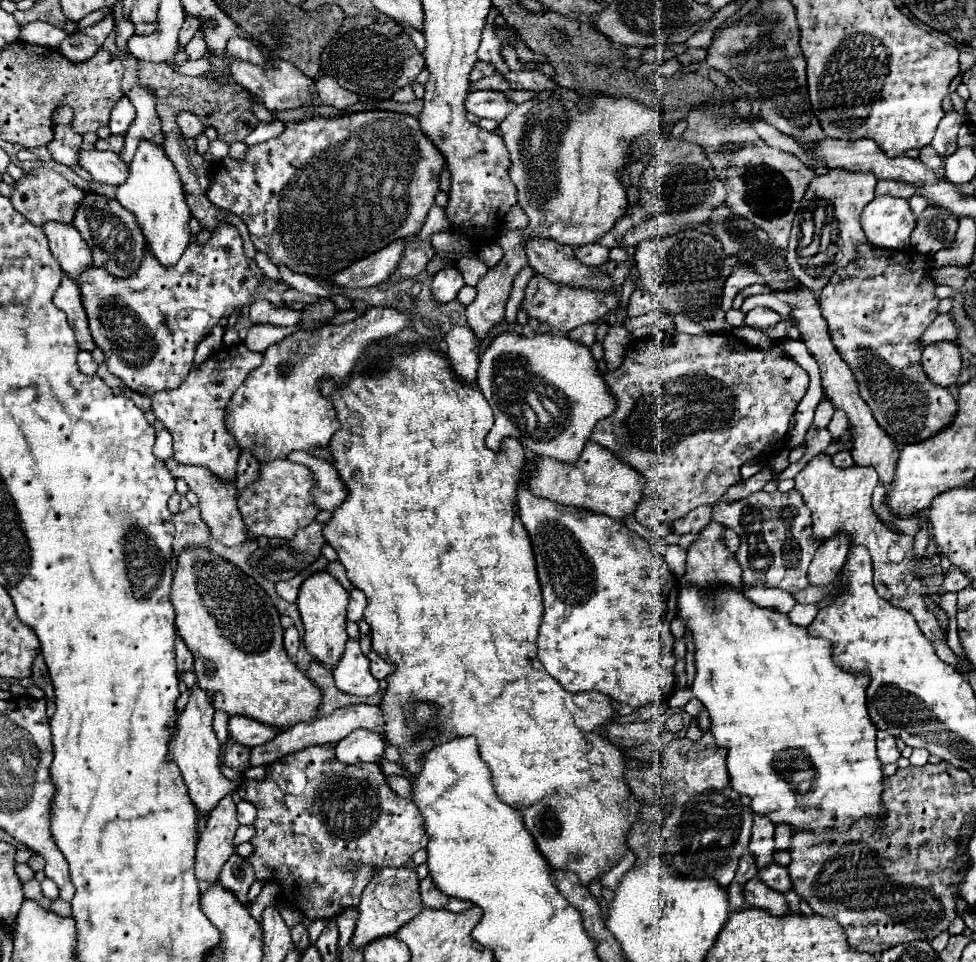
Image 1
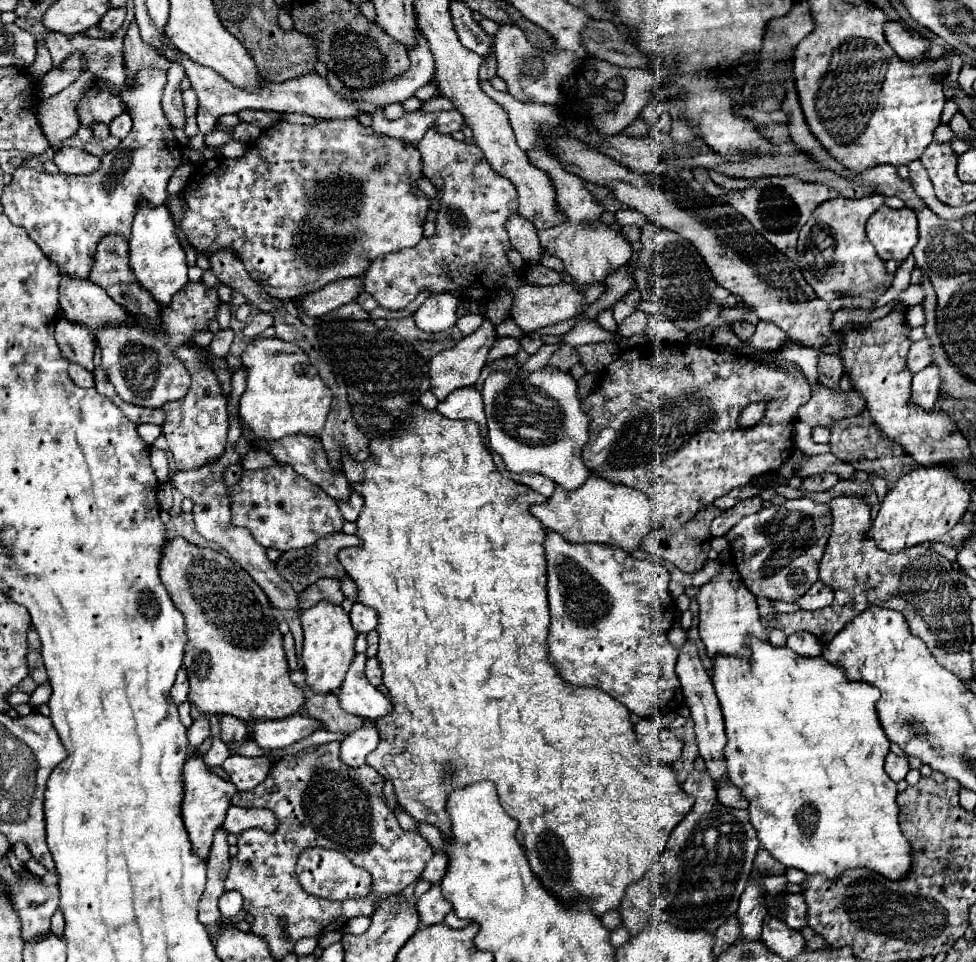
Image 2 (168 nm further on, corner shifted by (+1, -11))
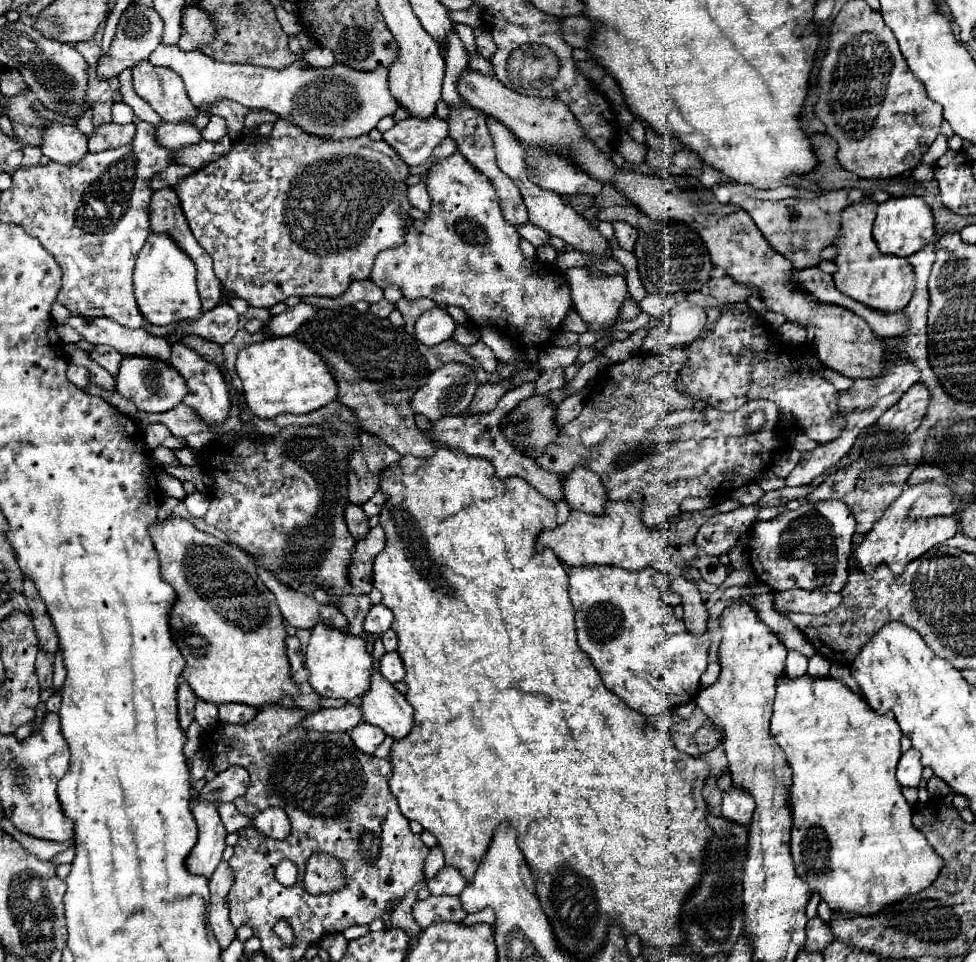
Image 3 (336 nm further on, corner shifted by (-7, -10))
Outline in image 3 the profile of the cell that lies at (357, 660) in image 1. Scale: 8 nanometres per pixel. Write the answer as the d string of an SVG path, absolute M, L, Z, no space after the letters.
M378 667L372 669L372 685L364 693L360 707L366 723L380 727L394 739L406 737L414 725L412 705L394 689L390 681L380 675Z

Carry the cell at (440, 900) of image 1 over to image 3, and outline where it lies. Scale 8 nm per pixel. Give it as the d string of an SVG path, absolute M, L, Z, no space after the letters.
M428 897L422 901L416 901L412 907L412 915L416 919L416 923L426 929L432 923L438 921L452 921L452 923L462 923L462 919L466 917L466 911L460 905L458 897Z

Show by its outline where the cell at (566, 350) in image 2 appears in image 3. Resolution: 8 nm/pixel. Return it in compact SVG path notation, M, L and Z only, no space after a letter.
M550 369L550 371L544 371L544 373L538 377L536 387L534 387L534 395L546 395L548 391L562 389L562 387L564 387L562 369Z

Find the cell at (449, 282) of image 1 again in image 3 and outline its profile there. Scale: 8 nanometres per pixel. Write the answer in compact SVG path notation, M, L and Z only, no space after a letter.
M438 307L422 313L414 323L414 335L416 335L418 343L422 343L426 347L434 347L434 345L450 339L454 329L456 329L454 319Z

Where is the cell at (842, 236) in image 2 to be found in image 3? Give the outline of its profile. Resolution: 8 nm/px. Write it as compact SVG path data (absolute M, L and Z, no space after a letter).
M876 203L852 205L842 215L842 235L836 243L838 271L834 273L836 289L862 305L876 311L902 311L914 293L914 271L904 257L884 255L872 239L872 223L876 217Z

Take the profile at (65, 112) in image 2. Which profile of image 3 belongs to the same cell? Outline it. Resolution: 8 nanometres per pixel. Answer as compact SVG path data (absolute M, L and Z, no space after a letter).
M130 3L128 9L120 15L118 31L112 39L110 51L106 55L102 55L100 61L98 61L98 75L102 79L110 79L114 75L120 75L124 69L132 69L134 63L140 63L142 59L148 59L150 53L158 47L162 31L164 31L164 21L160 19L160 15L156 13L154 7L140 5L140 3Z

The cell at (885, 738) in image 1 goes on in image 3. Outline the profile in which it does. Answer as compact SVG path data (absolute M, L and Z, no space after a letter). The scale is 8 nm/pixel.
M916 749L902 753L896 775L904 787L918 787L922 779L922 765L920 765L920 753Z

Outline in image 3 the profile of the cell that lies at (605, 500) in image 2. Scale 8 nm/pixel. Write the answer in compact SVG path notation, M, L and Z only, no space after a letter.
M608 501L604 515L590 515L582 511L570 511L570 517L556 531L544 531L536 541L536 551L552 549L554 555L568 567L586 565L614 565L628 571L640 571L654 563L650 547L646 547L650 529L640 521L638 503Z

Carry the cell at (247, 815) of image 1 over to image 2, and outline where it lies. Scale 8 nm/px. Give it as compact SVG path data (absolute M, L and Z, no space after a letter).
M230 806L226 820L224 820L224 828L230 834L240 834L248 828L264 828L264 830L272 830L276 824L276 818L272 812L264 810L264 808L240 808L240 806Z

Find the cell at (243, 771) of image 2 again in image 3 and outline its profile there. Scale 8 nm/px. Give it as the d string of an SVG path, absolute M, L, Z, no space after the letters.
M230 767L228 771L222 771L216 775L212 781L208 781L200 791L198 799L204 803L214 803L214 801L232 801L240 795L246 793L250 785L248 771L242 767Z

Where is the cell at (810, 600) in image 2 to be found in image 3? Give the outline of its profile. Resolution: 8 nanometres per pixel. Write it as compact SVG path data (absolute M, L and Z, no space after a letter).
M788 589L774 593L774 609L778 613L826 613L840 605L840 593L822 593L822 591L804 591Z

